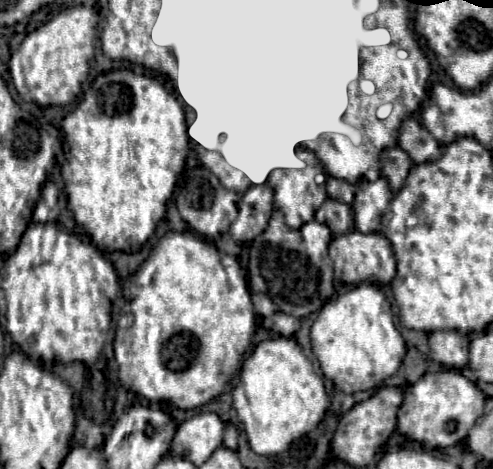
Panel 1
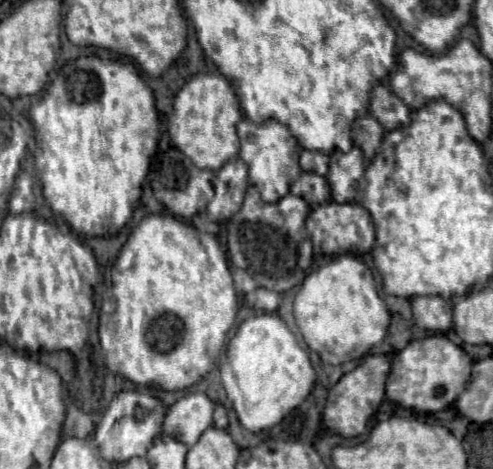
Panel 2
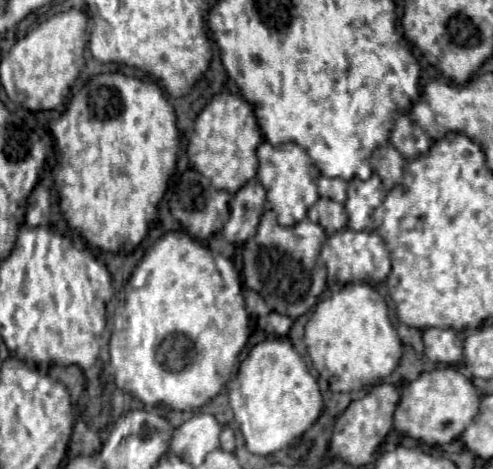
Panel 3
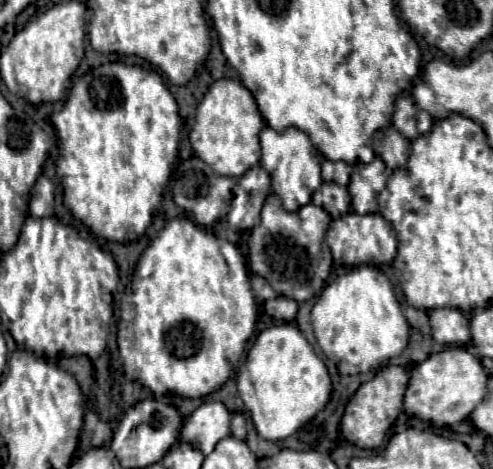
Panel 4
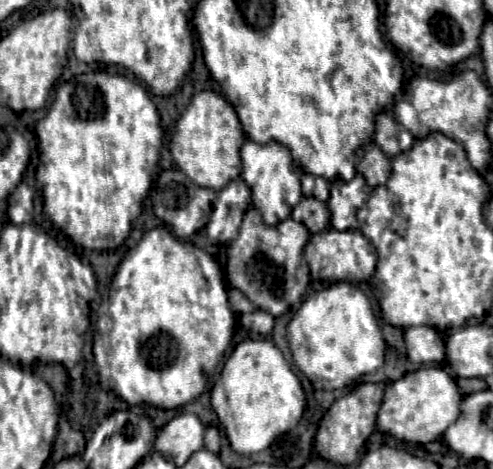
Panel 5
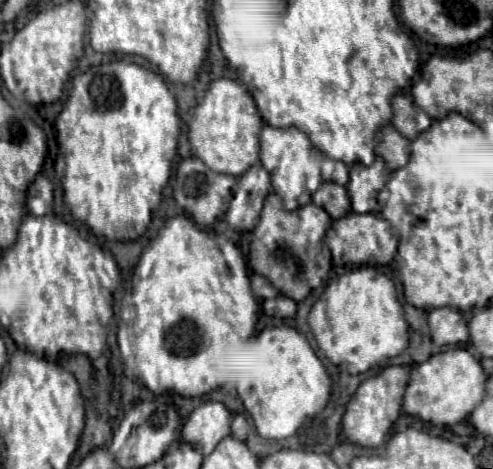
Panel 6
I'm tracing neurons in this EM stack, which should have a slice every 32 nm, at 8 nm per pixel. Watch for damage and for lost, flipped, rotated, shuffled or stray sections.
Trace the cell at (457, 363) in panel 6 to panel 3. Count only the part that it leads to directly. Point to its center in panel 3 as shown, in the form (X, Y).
(435, 408)

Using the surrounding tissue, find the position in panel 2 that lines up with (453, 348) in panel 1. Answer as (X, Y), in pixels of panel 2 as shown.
(437, 312)

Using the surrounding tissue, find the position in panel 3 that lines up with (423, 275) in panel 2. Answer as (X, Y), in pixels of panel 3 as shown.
(436, 307)

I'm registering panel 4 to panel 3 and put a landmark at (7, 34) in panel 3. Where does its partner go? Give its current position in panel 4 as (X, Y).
(6, 27)

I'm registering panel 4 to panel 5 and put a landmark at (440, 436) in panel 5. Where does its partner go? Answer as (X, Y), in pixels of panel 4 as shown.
(467, 417)

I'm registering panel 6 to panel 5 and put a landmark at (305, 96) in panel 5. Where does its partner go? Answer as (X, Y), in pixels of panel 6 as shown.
(322, 81)

